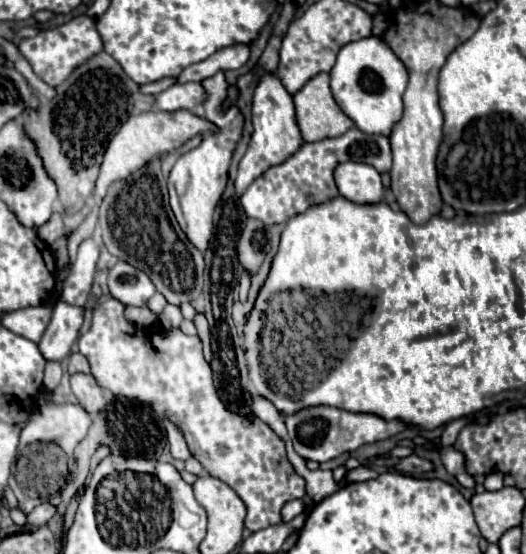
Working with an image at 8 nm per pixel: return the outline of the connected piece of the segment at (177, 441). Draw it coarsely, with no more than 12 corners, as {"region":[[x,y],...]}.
{"region":[[166,423],[172,457],[190,459],[182,435],[172,423]]}

